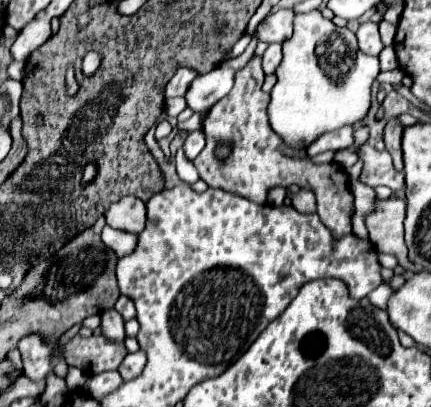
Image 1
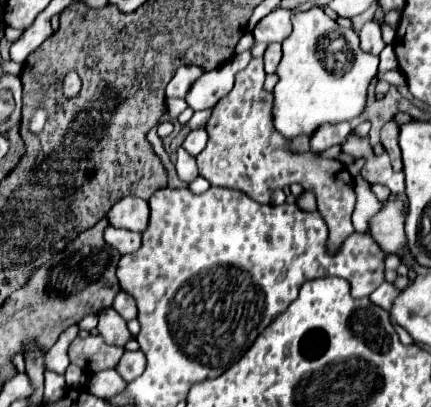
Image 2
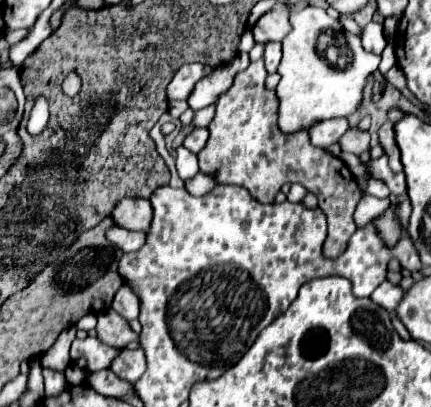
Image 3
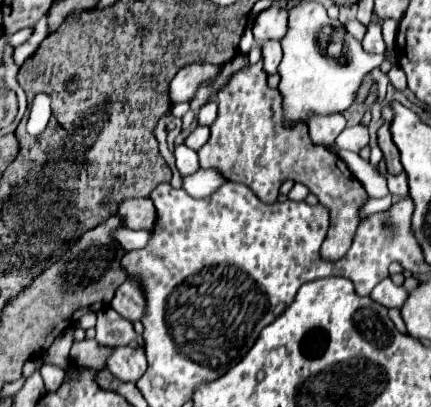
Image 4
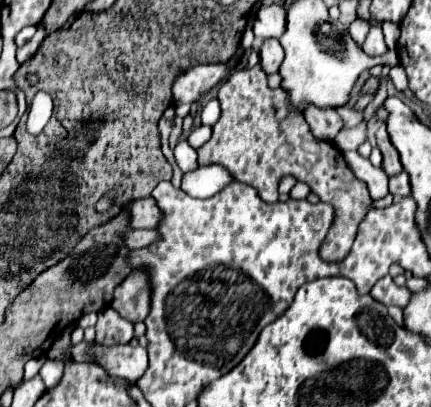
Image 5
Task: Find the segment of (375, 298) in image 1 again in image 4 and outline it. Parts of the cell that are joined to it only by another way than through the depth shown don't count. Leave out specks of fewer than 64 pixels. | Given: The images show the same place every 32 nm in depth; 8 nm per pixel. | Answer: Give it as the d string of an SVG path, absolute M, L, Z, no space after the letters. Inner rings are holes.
M384 278L370 294L370 298L386 308L398 308L398 304L404 304L402 300L406 300L406 290L402 286L392 284L390 278Z

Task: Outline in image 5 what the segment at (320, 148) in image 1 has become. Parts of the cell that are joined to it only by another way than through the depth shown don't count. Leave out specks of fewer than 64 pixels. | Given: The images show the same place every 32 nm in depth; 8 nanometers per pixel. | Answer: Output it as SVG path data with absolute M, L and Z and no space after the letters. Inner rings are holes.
M310 106L304 112L304 118L306 118L306 122L308 122L310 130L312 130L312 136L316 140L328 140L328 142L332 142L336 138L336 134L344 126L344 120L332 108L318 110L318 108L312 108Z

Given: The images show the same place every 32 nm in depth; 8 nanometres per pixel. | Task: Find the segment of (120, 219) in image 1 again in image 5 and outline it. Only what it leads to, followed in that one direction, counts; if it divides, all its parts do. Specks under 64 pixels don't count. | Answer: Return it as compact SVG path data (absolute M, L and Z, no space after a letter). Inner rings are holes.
M140 198L140 200L130 200L124 204L124 208L130 216L130 228L148 228L154 230L160 220L162 212L158 210L156 202L152 198Z

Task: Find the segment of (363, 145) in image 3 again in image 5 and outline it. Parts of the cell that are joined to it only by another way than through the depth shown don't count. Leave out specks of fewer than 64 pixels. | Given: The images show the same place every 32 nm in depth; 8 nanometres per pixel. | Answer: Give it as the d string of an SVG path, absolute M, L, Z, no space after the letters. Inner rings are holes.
M364 122L360 126L354 126L354 128L344 128L334 138L336 146L348 146L348 150L356 150L362 142L366 142L366 126L364 126Z

